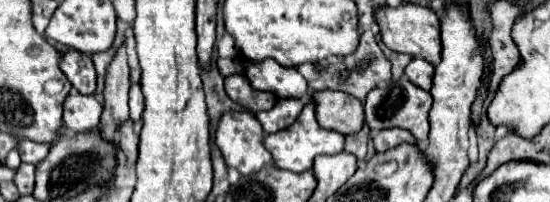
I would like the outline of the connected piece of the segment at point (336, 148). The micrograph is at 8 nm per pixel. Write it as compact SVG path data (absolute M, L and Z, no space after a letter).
M308 100L308 104L304 106L302 114L298 116L298 120L290 128L286 128L286 130L280 130L276 134L268 134L264 138L264 146L272 154L274 166L278 166L282 170L290 170L290 172L304 172L304 170L312 170L312 164L314 164L316 156L342 152L344 136L334 132L334 130L322 128L316 122L316 118L314 118L314 102Z

